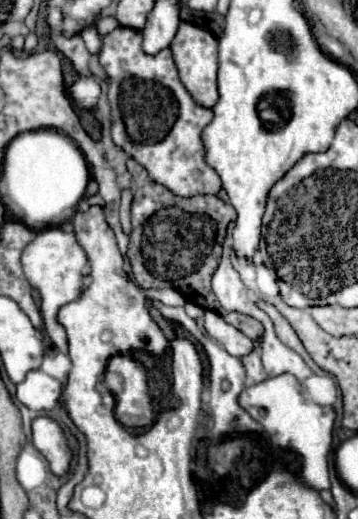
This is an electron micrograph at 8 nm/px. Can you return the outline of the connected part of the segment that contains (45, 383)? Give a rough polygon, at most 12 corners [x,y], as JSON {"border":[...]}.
{"border":[[40,369],[16,385],[34,411],[58,405],[62,383]]}

